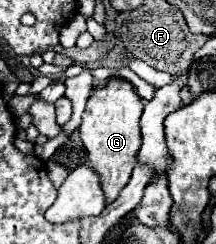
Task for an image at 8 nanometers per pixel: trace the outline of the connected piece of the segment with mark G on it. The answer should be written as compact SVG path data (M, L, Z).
M111 77L105 87L93 87L87 107L83 111L83 123L79 127L81 141L87 149L89 165L101 177L107 203L111 203L127 185L131 171L135 167L135 155L141 147L141 111L143 99L137 95L137 89L121 77Z

